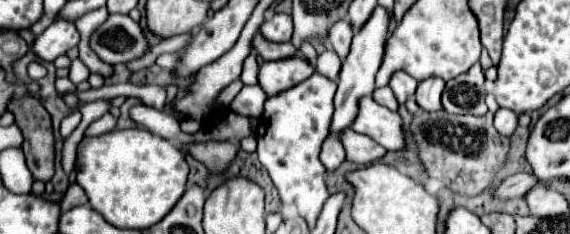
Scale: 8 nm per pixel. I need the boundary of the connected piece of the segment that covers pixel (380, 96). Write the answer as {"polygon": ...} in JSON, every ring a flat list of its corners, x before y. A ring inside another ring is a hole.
{"polygon":[[388,86,376,88,376,90,372,92,372,98,374,98,378,104,382,104,382,106,386,106,386,108,390,108,390,110,398,110,398,102,396,102,396,98,392,96,392,90,390,90]]}

